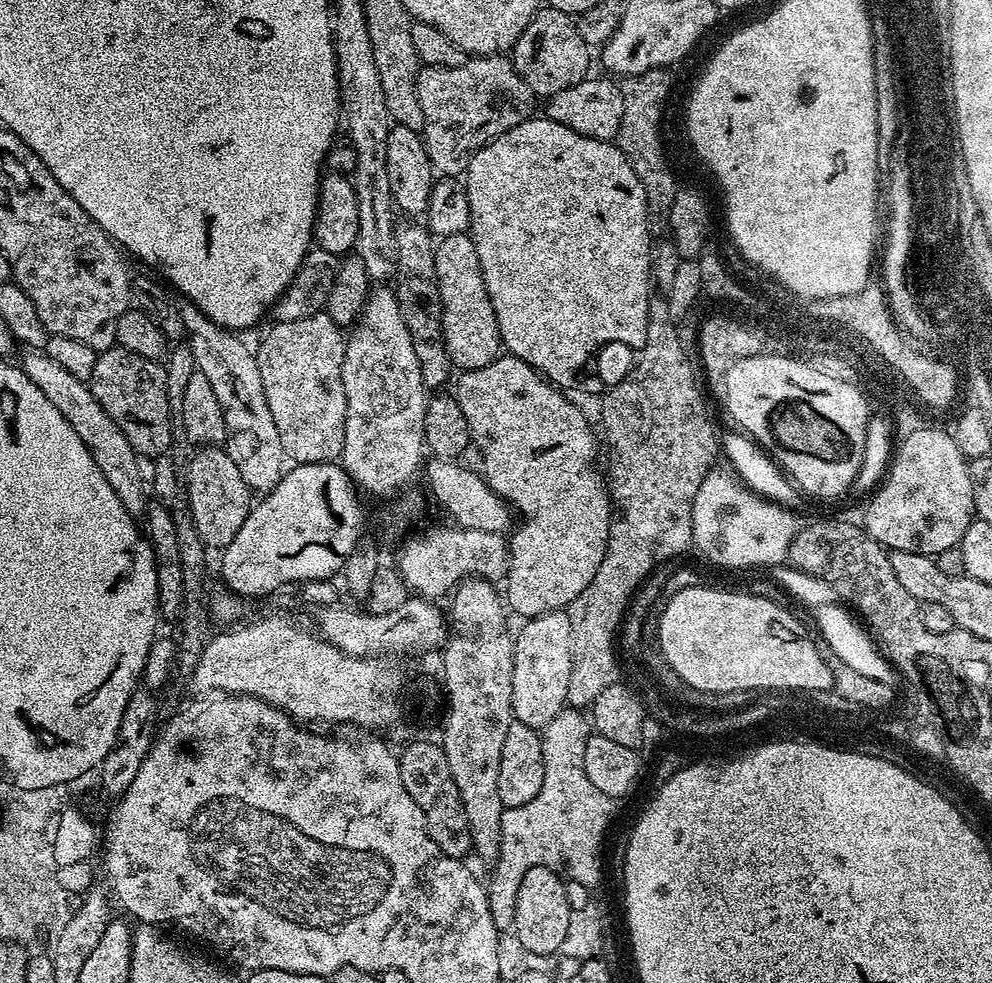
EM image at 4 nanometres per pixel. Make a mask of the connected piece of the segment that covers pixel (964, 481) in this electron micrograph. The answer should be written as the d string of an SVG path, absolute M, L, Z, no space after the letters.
M916 428L904 441L899 441L890 467L882 483L871 493L868 509L864 512L862 527L869 532L885 549L897 552L910 550L914 554L935 557L942 550L957 547L966 534L966 526L976 514L974 494L976 485L970 478L969 459L958 450L956 437L951 431L943 432L940 428Z

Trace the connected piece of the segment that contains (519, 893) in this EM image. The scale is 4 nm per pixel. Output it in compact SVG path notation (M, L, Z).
M534 866L522 874L522 882L516 891L514 935L529 957L556 956L562 942L566 942L566 930L570 926L570 914L574 907L568 901L565 881L556 872L542 866Z

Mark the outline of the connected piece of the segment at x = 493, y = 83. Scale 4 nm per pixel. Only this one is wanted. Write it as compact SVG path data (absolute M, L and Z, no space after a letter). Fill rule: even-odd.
M504 54L466 58L462 66L421 67L416 89L422 106L422 139L432 171L444 178L459 177L472 153L533 115L534 94Z

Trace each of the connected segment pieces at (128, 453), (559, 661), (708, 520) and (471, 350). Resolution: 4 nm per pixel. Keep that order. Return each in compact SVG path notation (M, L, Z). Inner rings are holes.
M32 350L24 355L26 356L20 361L20 366L26 375L42 390L42 394L45 394L46 398L57 407L58 412L70 422L74 432L82 438L83 444L90 450L91 457L97 463L98 470L102 472L103 478L109 483L114 494L117 494L122 506L125 506L127 512L134 518L139 517L148 503L147 497L144 498L146 486L139 478L138 469L135 468L138 454L118 429L117 423L99 405L91 387L85 381L67 373L58 362L43 352Z
M567 611L525 619L512 646L512 715L515 723L542 730L568 704L572 655Z
M713 470L702 478L698 494L694 494L692 511L692 542L695 551L700 551L708 560L721 564L724 568L760 568L763 564L784 564L788 558L790 542L794 538L798 521L791 507L775 504L752 491L743 480L731 471Z
M468 232L443 237L443 239L436 244L436 253L434 254L434 270L438 274L438 290L440 291L440 301L442 302L442 334L444 335L444 345L446 346L446 354L448 355L448 359L451 360L453 365L460 370L481 368L490 362L494 362L496 357L501 355L502 352L500 331L498 330L498 322L494 318L494 306L490 306L490 294L486 294L486 282L482 282L482 266L478 266L478 250L474 250L474 242Z

